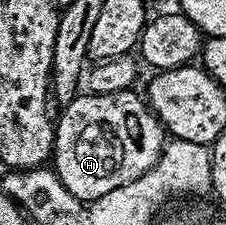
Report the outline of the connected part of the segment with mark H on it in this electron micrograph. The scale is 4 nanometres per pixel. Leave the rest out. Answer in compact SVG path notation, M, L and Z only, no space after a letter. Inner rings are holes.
M134 88L125 91L117 91L116 93L93 93L90 91L80 92L67 105L62 106L63 114L57 117L55 127L55 147L53 150L53 168L55 174L61 179L61 183L65 183L65 187L69 187L69 191L73 191L73 195L77 195L77 199L81 199L84 203L96 201L101 195L109 195L109 191L117 191L117 187L125 187L125 183L133 183L133 179L137 179L141 175L145 175L145 171L149 171L159 161L159 157L163 153L165 144L165 130L158 117L151 112L146 100L142 96L135 94Z

